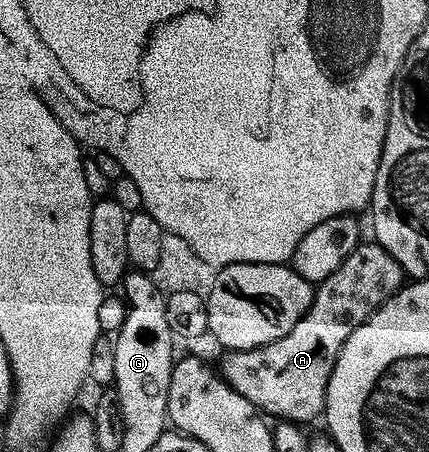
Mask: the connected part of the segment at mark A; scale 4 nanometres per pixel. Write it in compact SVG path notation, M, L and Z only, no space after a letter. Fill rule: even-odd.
M362 242L335 274L316 285L311 310L305 315L303 322L299 322L299 326L295 326L295 330L287 334L287 338L271 342L271 346L259 346L259 350L228 353L224 357L226 360L219 364L221 376L236 392L243 394L247 402L251 402L274 421L298 426L306 426L312 420L320 421L325 415L331 374L335 374L335 366L339 362L343 346L347 346L351 334L355 334L359 326L366 324L406 284L405 271L401 269L399 262L395 262L395 258L391 258L391 254L387 254L387 250L383 250L376 242Z

